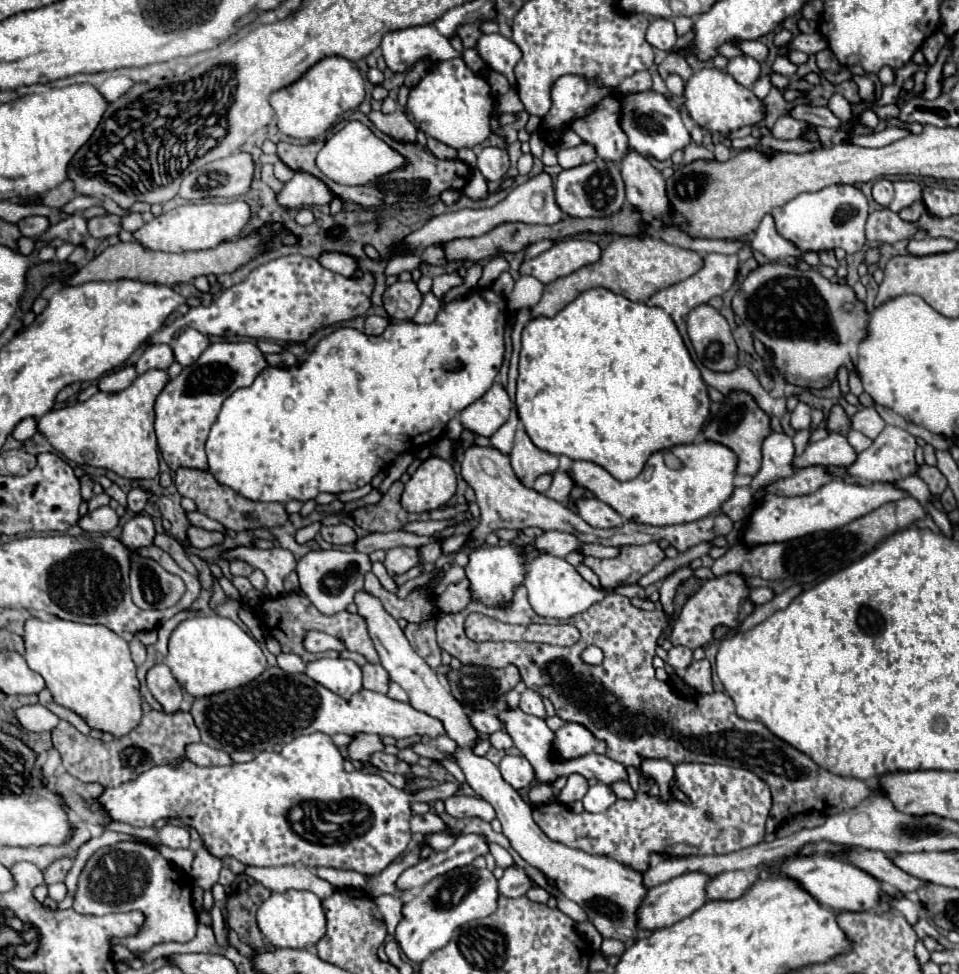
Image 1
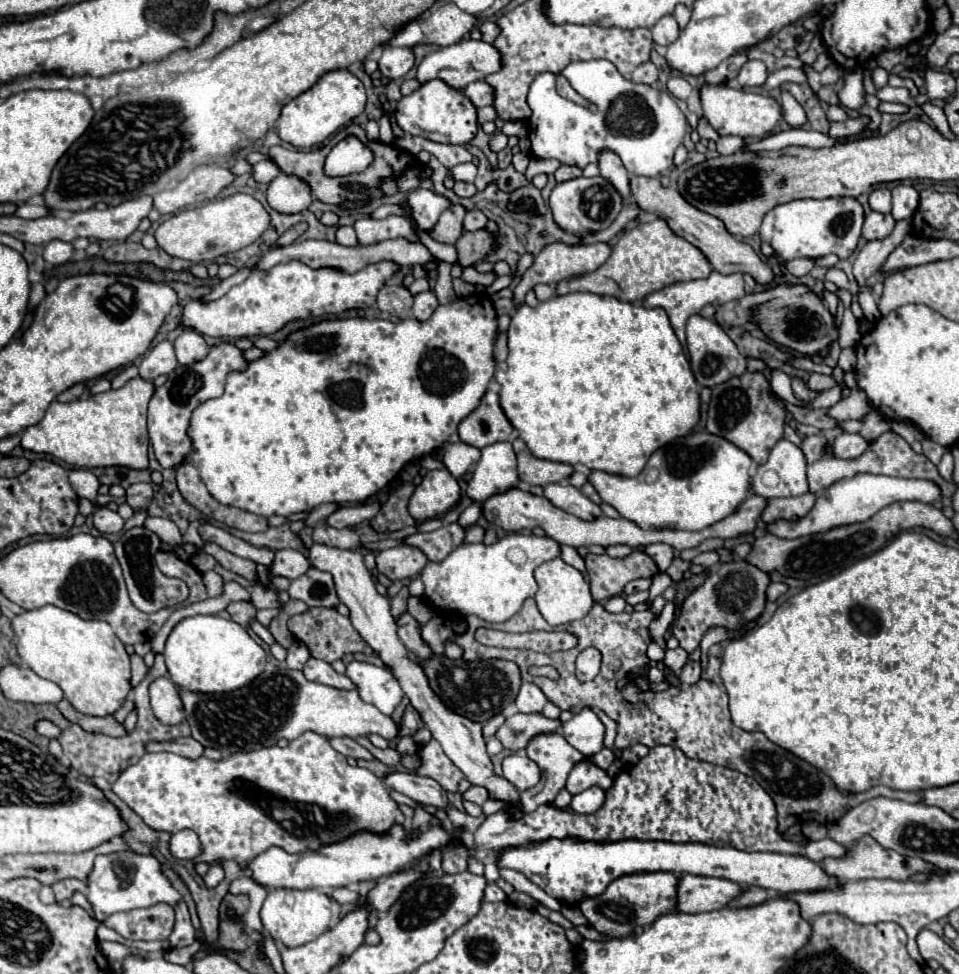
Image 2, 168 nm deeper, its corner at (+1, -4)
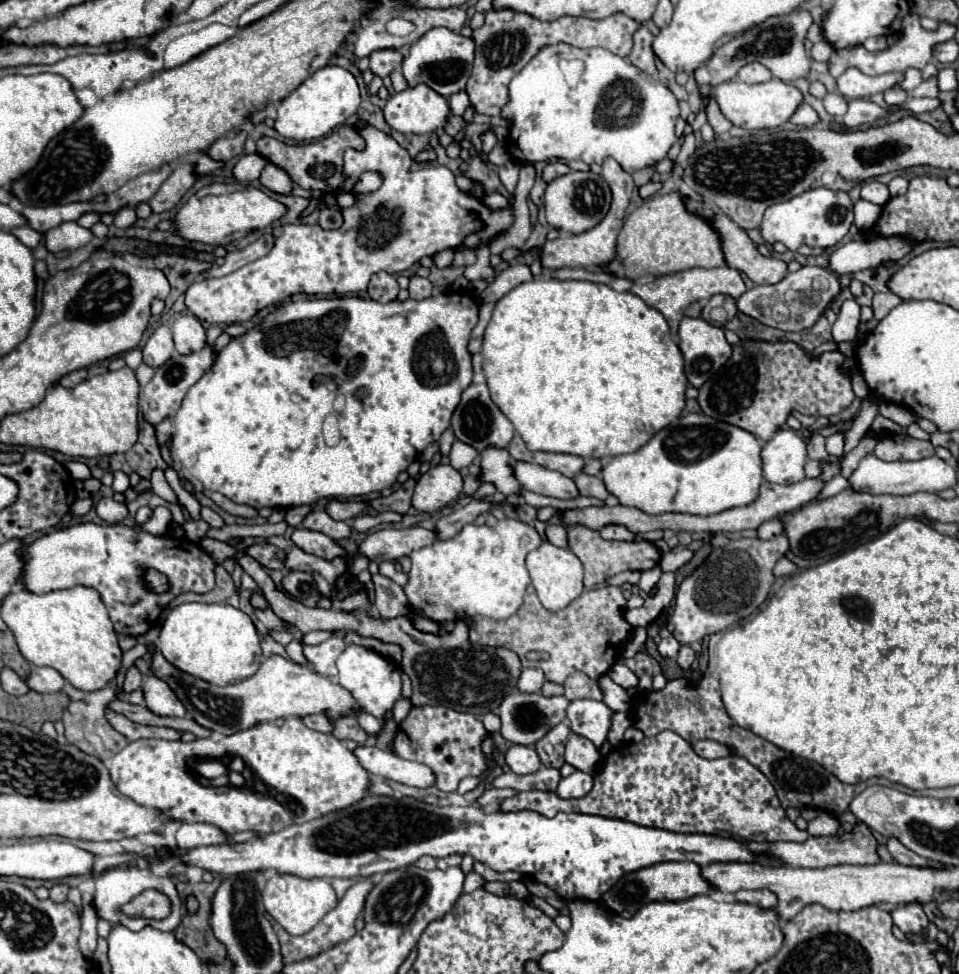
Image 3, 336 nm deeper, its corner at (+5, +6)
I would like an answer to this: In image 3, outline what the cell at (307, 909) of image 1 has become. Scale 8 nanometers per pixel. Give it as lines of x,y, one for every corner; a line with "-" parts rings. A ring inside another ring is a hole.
278,872
268,874
264,890
264,908
290,934
300,936
312,930
324,918
324,914
328,914
336,906
336,902
338,902
336,892
326,878
304,880
294,874
278,874

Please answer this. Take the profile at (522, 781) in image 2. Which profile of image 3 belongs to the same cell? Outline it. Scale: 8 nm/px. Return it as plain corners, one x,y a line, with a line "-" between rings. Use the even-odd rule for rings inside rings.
512,746
506,752
506,764
516,774
532,774
542,766
534,746

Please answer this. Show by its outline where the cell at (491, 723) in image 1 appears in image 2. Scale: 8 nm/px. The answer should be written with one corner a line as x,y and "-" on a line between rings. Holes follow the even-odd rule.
514,714
506,718
506,722
498,728
496,738
504,744
504,748
516,752
526,748
528,740
542,732
560,730
560,720
548,720
542,714

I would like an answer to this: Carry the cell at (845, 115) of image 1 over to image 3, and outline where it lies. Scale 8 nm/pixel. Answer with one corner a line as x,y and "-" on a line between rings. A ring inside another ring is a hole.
828,94
828,96
824,98
824,108
828,110
828,114
840,118
840,116
846,114
848,102
846,102
846,98
840,96
840,94

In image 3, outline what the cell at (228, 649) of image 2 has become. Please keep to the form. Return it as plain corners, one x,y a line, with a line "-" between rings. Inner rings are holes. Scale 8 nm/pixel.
188,602
170,610
156,646
164,658
186,674
194,674
216,686
250,678
260,666
260,636
248,614
230,604

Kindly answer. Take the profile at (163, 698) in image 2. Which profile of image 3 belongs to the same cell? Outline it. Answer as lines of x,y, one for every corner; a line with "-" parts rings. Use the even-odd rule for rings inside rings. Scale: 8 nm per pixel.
150,676
144,686
144,700
146,706
158,714
158,716
184,716
186,708
182,706
182,702
176,698
176,694
170,690
170,686
166,682
162,682
156,676

